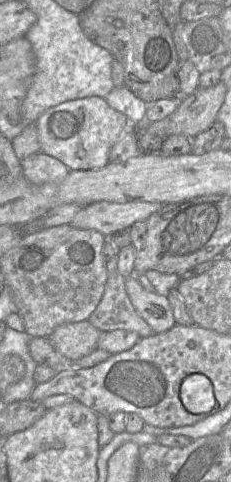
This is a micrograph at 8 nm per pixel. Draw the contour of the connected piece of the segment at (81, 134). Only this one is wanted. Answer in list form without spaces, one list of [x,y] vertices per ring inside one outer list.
[[[102,97],[64,102],[45,111],[35,122],[41,152],[61,161],[70,171],[98,170],[109,161],[110,150],[130,128],[127,117],[111,108]]]

